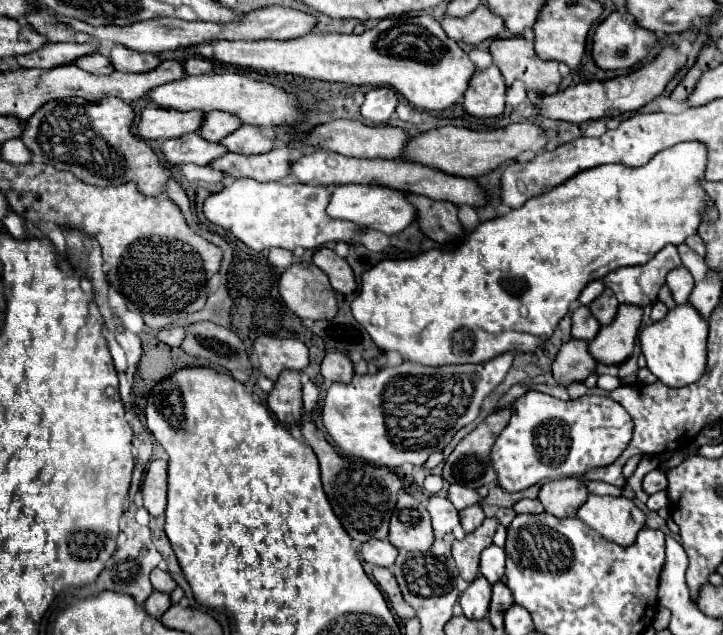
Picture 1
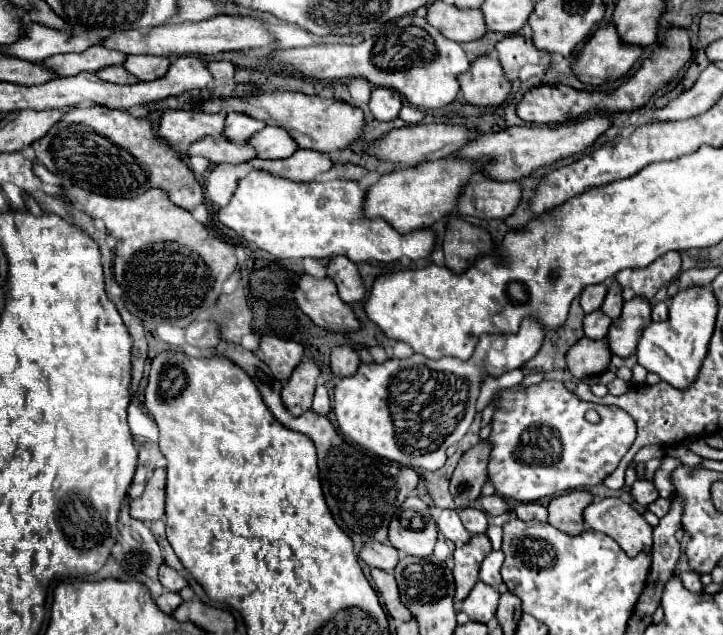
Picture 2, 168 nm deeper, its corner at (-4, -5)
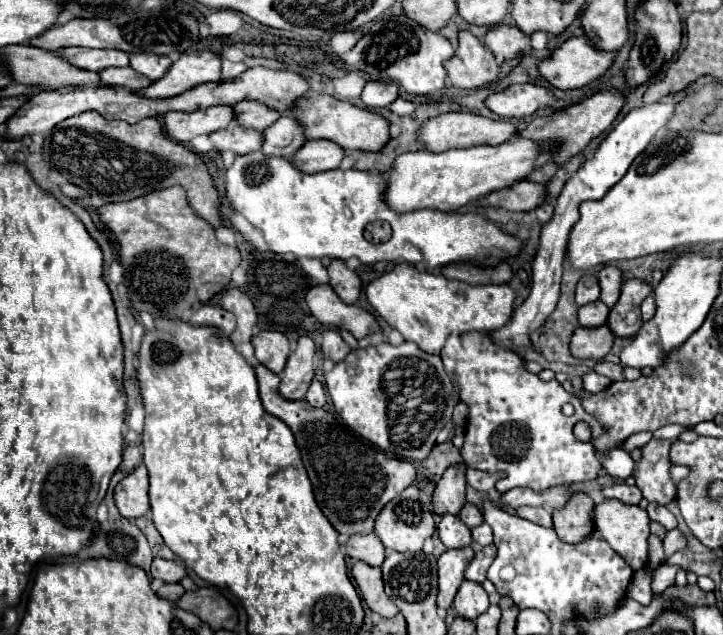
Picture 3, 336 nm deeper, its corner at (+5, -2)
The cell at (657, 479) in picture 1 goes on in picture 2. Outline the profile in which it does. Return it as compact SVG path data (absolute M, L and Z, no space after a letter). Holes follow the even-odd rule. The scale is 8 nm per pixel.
M644 479L644 481L636 481L636 483L632 485L632 495L634 495L636 503L640 503L640 505L644 505L644 507L658 499L654 481L648 481L648 479Z

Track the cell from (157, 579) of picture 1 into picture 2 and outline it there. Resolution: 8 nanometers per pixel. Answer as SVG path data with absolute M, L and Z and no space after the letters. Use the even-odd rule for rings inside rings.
M168 565L160 567L160 583L166 591L174 591L174 593L178 593L182 587L186 587L186 579L182 575L178 575L174 569L170 569Z

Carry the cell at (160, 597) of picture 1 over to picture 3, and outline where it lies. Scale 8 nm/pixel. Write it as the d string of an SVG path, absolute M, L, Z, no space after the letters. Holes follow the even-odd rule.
M163 584L159 590L157 590L157 594L159 596L163 596L163 598L167 598L167 600L171 600L171 602L177 602L183 594L185 594L185 590L183 590L183 586L181 584Z

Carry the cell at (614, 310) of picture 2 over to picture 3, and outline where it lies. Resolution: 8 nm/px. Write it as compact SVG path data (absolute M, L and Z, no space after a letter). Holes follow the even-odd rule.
M605 266L599 272L599 284L601 284L601 300L613 308L615 302L619 300L621 286L623 286L623 272L615 266Z

